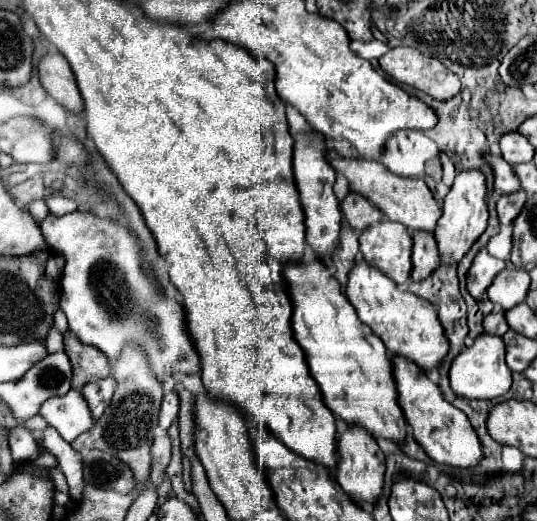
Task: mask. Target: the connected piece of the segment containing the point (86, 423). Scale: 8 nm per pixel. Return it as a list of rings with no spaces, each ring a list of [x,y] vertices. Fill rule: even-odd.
[[[76,388],[64,396],[46,400],[40,416],[48,422],[48,426],[56,428],[66,442],[72,442],[76,436],[88,432],[96,424],[84,396]]]

